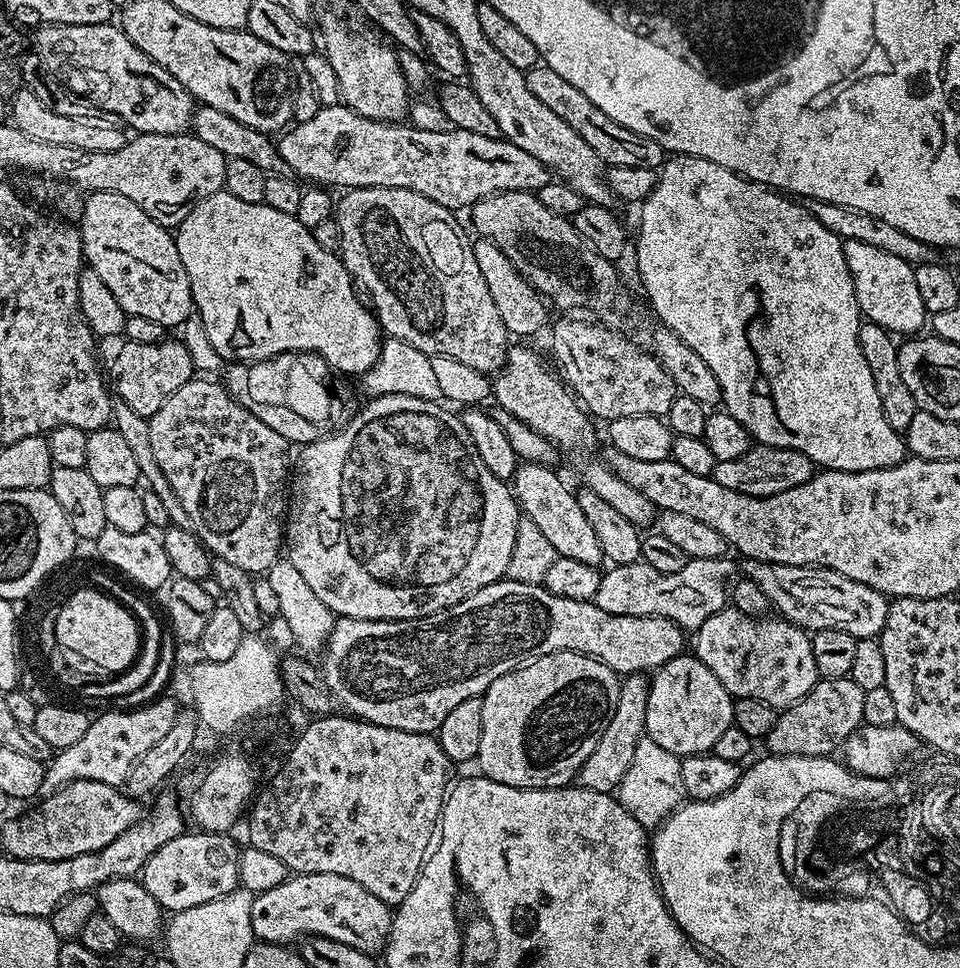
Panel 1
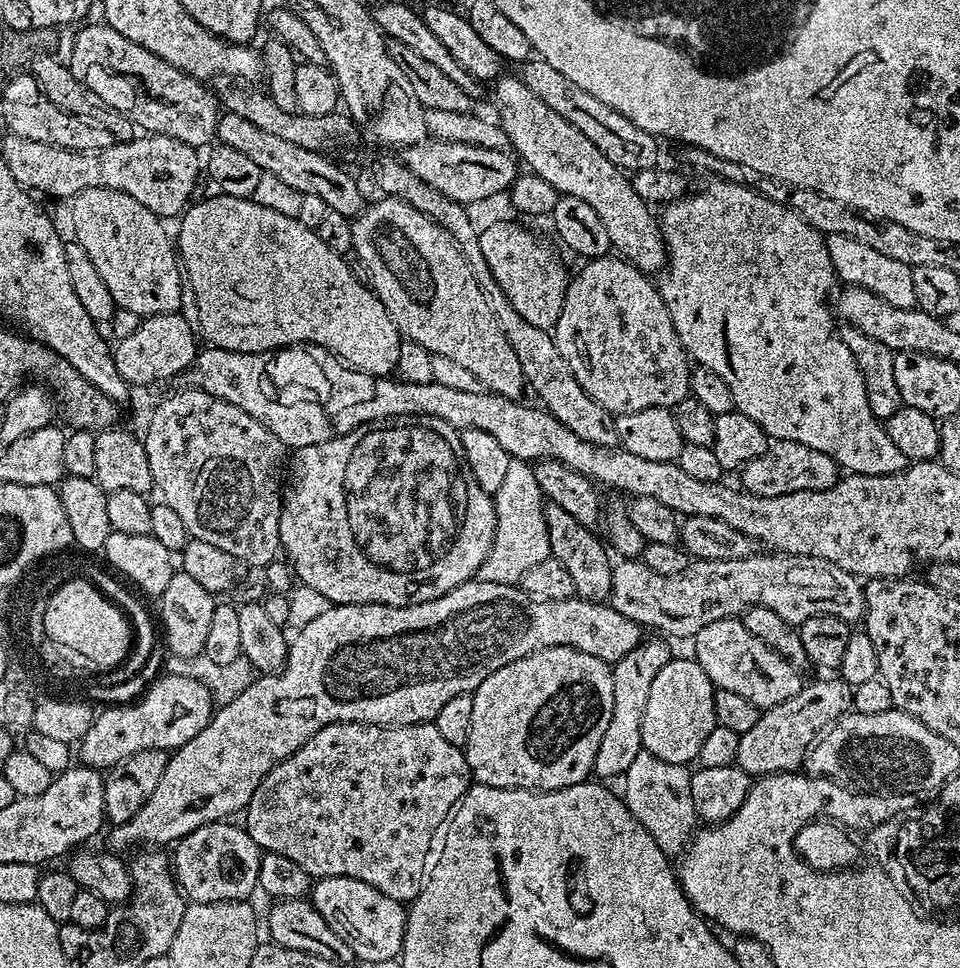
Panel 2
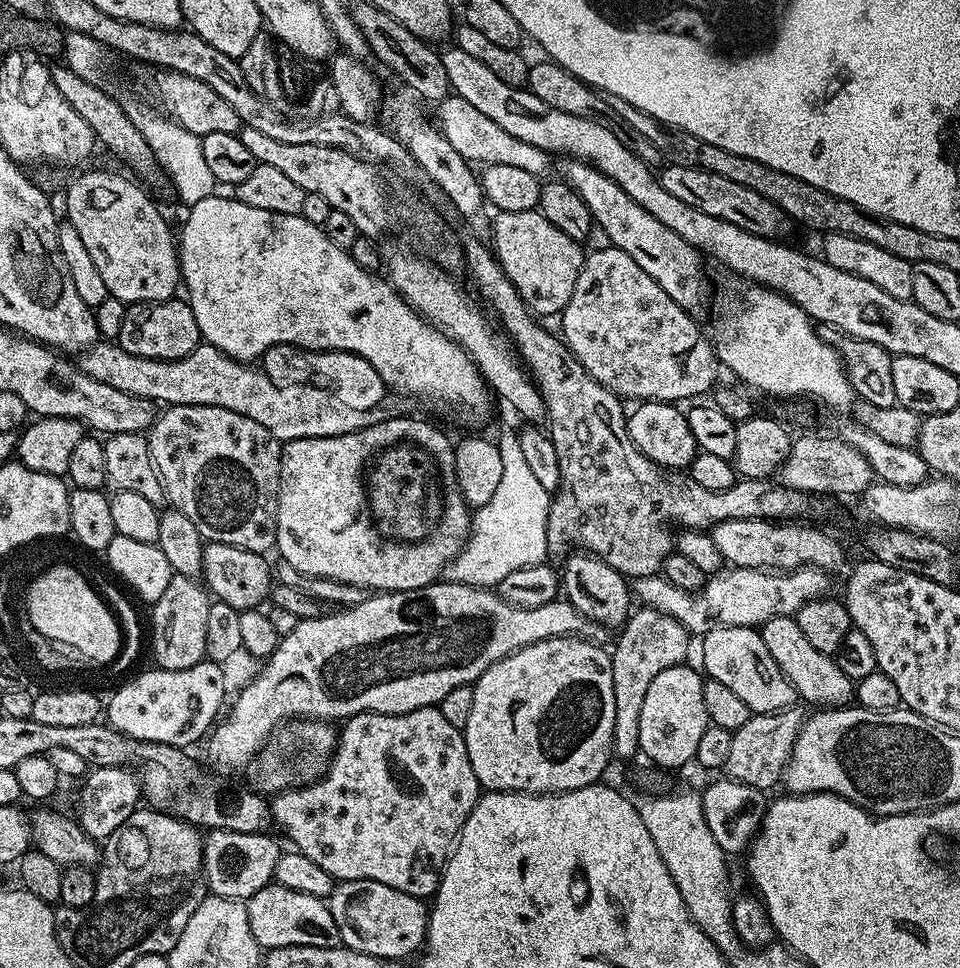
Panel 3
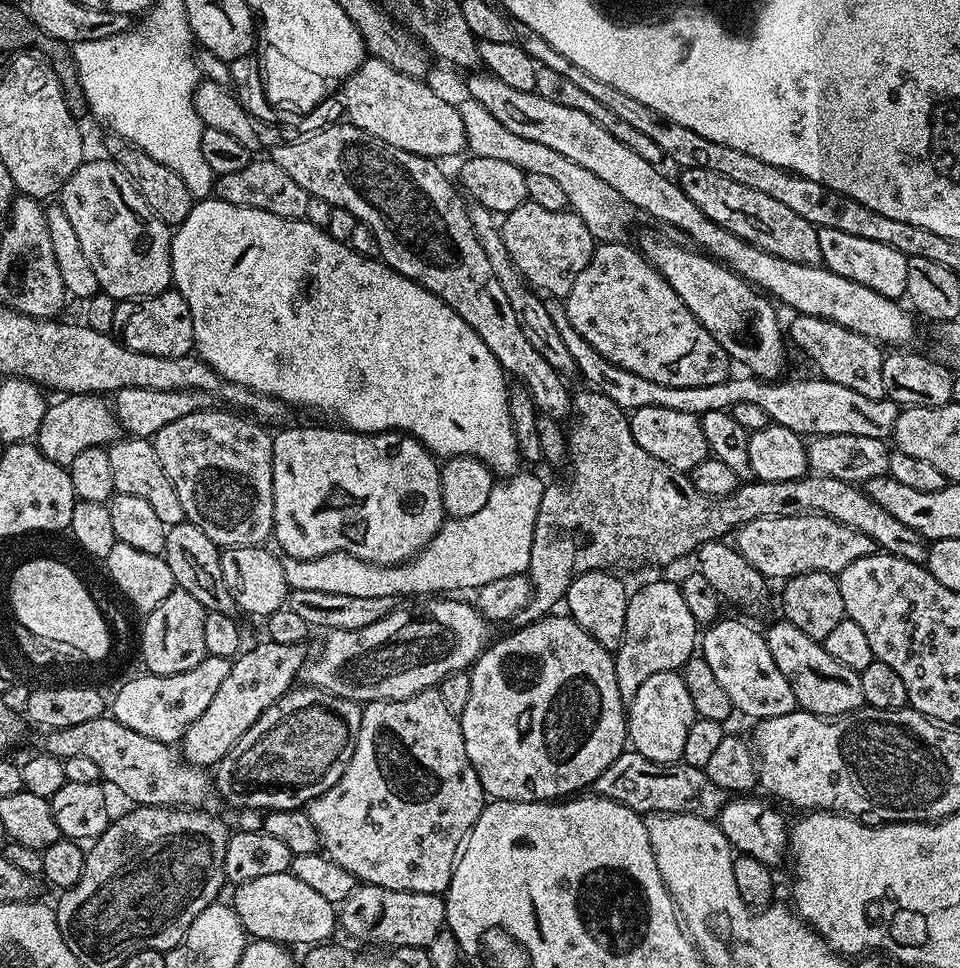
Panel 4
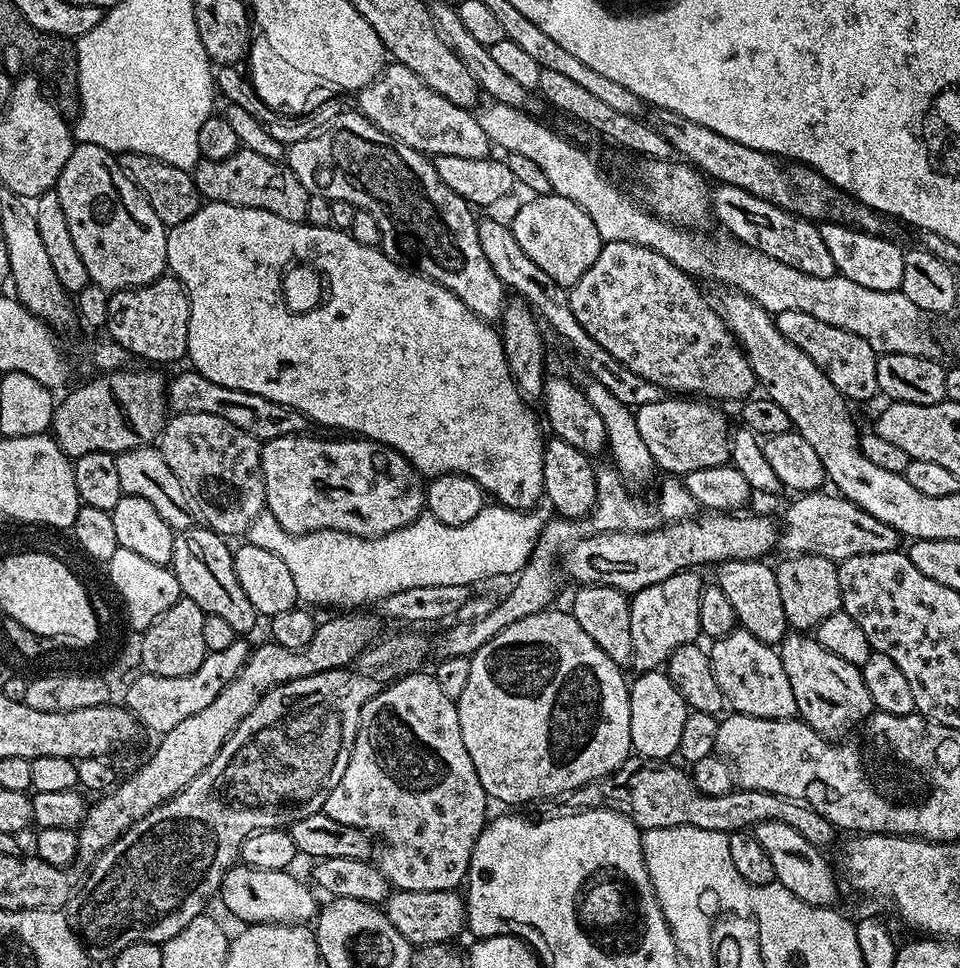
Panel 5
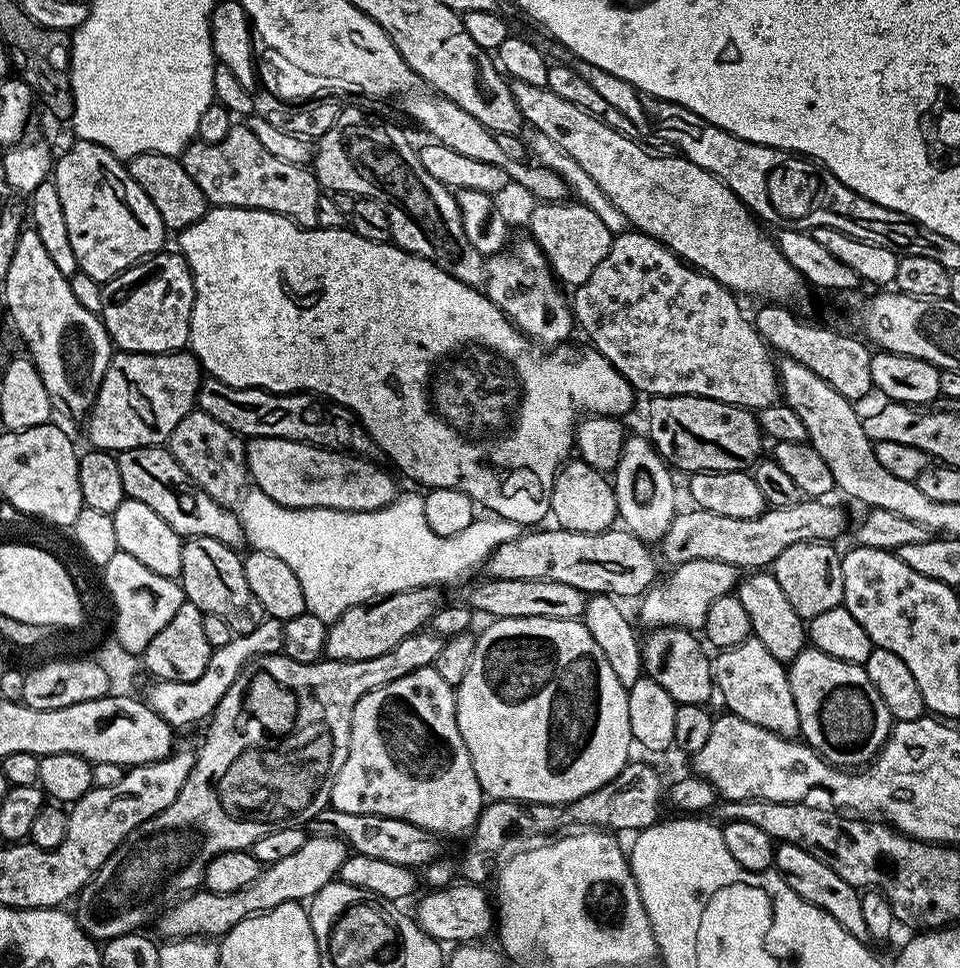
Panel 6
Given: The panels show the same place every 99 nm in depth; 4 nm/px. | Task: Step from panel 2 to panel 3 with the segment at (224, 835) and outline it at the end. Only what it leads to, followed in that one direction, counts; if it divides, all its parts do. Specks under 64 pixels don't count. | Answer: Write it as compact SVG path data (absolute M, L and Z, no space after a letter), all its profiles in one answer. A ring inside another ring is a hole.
M211 829L204 836L204 882L207 891L214 896L246 902L258 894L258 890L273 883L274 866L278 866L282 845L268 835L264 832L238 834L234 830Z

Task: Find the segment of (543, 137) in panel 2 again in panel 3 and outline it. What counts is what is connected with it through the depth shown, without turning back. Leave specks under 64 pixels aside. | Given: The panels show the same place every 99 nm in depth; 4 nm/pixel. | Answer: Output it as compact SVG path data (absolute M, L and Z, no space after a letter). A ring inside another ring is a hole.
M575 158L565 161L563 181L581 196L593 221L608 235L607 243L630 254L630 258L634 258L634 262L638 262L638 266L642 266L642 270L646 270L646 274L650 274L650 278L654 278L654 282L658 282L658 286L662 286L662 290L666 290L666 294L670 294L678 306L691 313L702 307L708 296L708 280L704 277L705 261L701 253L690 246L686 238L678 238L674 230L662 226L662 222L658 222L650 210L642 210L642 206L638 206L638 202L634 202L634 198L630 198L622 186L618 186L618 182L599 172L593 164Z

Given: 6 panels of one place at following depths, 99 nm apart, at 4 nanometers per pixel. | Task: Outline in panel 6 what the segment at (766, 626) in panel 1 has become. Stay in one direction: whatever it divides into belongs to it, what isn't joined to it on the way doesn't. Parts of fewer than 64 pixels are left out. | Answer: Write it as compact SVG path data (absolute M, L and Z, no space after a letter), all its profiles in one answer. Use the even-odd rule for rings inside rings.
M749 638L738 646L723 649L717 656L720 657L712 660L712 679L731 715L754 722L754 726L762 726L779 736L800 736L798 706L794 706L794 694L790 694L788 669L762 642Z

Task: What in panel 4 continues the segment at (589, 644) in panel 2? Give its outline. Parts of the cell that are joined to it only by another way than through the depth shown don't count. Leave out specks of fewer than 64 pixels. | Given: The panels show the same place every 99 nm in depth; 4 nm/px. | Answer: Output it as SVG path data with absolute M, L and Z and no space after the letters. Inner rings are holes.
M416 598L405 603L408 604L405 608L397 606L362 629L329 631L324 636L324 645L304 665L303 679L308 679L305 681L311 687L357 702L401 700L427 688L436 688L450 674L471 669L490 643L489 621L476 609L475 603L456 599L460 598Z

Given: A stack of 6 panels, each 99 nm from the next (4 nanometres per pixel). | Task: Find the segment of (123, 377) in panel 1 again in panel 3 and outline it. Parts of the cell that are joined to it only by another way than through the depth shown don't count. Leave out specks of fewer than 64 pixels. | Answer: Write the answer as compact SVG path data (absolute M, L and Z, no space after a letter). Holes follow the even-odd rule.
M187 299L154 300L150 304L127 305L122 318L122 330L118 343L122 350L142 358L177 360L190 354L202 342L198 322L194 322L194 310Z

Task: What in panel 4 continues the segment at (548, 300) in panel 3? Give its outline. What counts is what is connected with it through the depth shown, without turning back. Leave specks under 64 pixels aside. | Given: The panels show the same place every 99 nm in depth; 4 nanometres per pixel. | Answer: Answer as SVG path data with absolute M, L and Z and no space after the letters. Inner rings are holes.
M531 202L507 213L503 217L500 233L506 242L512 265L533 288L552 298L566 298L570 294L574 278L586 270L598 247L586 223L582 222L576 212L546 210Z

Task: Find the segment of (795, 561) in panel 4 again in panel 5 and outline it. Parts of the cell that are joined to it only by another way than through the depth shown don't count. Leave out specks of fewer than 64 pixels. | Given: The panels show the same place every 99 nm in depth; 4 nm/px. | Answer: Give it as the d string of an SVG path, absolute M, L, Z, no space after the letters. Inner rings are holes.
M821 490L793 500L796 501L784 512L784 524L782 520L778 541L779 551L784 551L788 556L804 556L808 552L816 552L822 558L839 562L858 554L895 552L901 547L902 537L894 530L894 526L878 522L874 514L866 514L866 510L862 510L845 496Z

